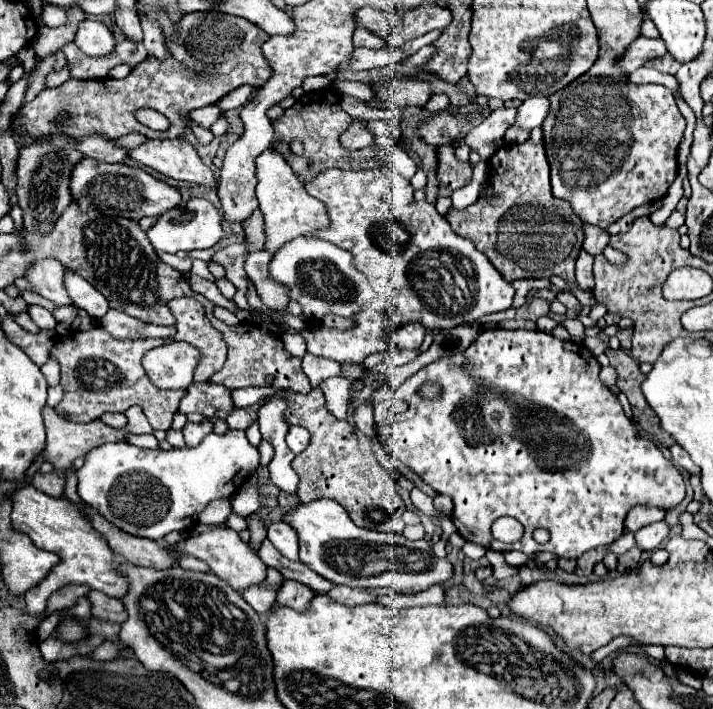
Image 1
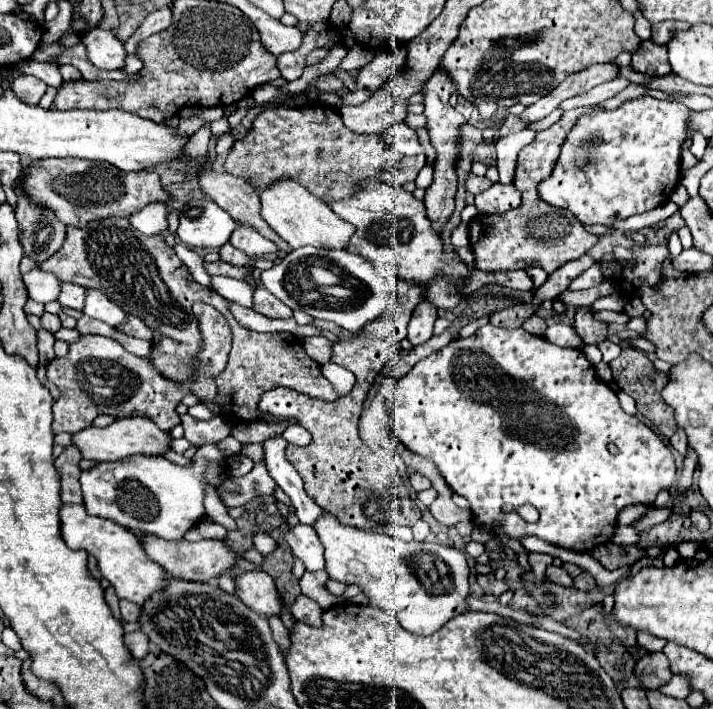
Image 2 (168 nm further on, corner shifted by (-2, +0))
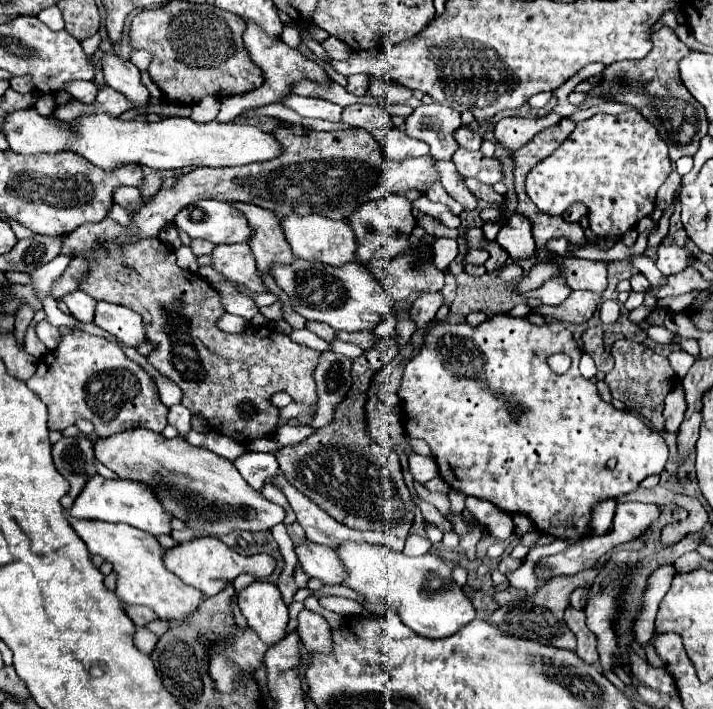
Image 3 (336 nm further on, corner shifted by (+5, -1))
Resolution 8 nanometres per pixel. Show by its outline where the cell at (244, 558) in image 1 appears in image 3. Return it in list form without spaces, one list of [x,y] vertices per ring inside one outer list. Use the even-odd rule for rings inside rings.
[[[255,580],[239,592],[239,608],[263,642],[275,644],[285,636],[289,612],[275,584]]]

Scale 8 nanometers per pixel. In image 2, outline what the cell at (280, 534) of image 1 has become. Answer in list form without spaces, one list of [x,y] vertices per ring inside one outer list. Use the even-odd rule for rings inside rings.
[[[298,523],[296,527],[288,529],[284,541],[288,543],[292,555],[296,555],[304,561],[308,571],[324,569],[324,547],[322,547],[314,527],[306,527],[306,525]]]

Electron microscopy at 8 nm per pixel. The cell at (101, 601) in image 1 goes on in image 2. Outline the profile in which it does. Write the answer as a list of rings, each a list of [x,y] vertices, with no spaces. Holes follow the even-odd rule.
[[[120,601],[120,613],[122,613],[124,621],[138,621],[136,611],[138,611],[138,617],[140,617],[140,613],[142,613],[140,605],[134,605],[130,601]]]

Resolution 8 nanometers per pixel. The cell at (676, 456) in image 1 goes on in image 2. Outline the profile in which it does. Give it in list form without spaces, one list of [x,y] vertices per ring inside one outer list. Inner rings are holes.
[[[678,429],[672,437],[670,437],[670,443],[674,449],[678,449],[682,455],[686,455],[686,447],[688,447],[688,439],[686,439],[686,433],[684,429]]]

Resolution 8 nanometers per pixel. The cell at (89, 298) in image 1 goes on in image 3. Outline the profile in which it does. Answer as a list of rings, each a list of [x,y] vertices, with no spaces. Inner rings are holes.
[[[103,300],[97,302],[93,324],[103,328],[105,332],[117,336],[123,344],[127,344],[131,348],[135,348],[139,342],[145,340],[141,316],[119,304],[103,302]]]

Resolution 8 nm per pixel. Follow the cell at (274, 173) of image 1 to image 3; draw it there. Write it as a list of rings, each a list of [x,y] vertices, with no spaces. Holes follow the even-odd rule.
[[[287,214],[283,216],[283,232],[287,234],[287,242],[293,254],[299,258],[317,260],[317,262],[331,264],[331,266],[343,266],[347,262],[355,262],[355,256],[353,256],[355,236],[351,228],[347,226],[347,222],[329,220],[329,218],[323,218],[321,214],[307,214],[307,216]]]

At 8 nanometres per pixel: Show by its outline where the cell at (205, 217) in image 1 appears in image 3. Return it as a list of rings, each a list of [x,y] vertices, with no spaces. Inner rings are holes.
[[[199,200],[183,208],[175,216],[175,226],[187,232],[191,240],[201,238],[213,244],[249,240],[249,226],[243,214],[219,200]]]

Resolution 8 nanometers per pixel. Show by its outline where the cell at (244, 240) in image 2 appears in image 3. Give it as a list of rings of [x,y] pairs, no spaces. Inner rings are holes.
[[[223,244],[215,246],[213,268],[219,270],[231,282],[239,282],[253,292],[265,292],[261,278],[255,276],[255,256],[251,254],[249,244]]]

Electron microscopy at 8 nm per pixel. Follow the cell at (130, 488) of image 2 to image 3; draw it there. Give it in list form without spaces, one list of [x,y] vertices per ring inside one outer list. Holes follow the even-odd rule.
[[[93,476],[77,496],[75,504],[69,510],[75,518],[87,518],[87,520],[105,520],[105,522],[125,522],[131,524],[147,534],[159,536],[159,534],[171,534],[171,520],[173,514],[167,514],[163,510],[163,504],[159,502],[155,490],[151,486],[143,486],[143,482],[131,482],[121,478],[103,478]]]

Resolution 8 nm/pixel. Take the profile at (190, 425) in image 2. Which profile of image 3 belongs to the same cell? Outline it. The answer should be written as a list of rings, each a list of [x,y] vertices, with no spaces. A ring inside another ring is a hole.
[[[177,404],[177,406],[169,408],[169,416],[167,418],[169,418],[169,424],[179,430],[179,436],[185,438],[187,432],[191,430],[191,412],[187,408],[183,408],[181,404]]]

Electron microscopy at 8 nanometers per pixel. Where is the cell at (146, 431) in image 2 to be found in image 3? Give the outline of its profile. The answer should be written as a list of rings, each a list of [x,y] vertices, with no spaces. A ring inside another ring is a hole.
[[[131,428],[107,438],[97,438],[93,448],[95,458],[119,478],[153,486],[165,510],[185,520],[197,536],[223,536],[235,530],[271,530],[285,518],[285,510],[253,490],[229,460],[205,448],[195,448],[183,438],[169,440],[149,428]]]

